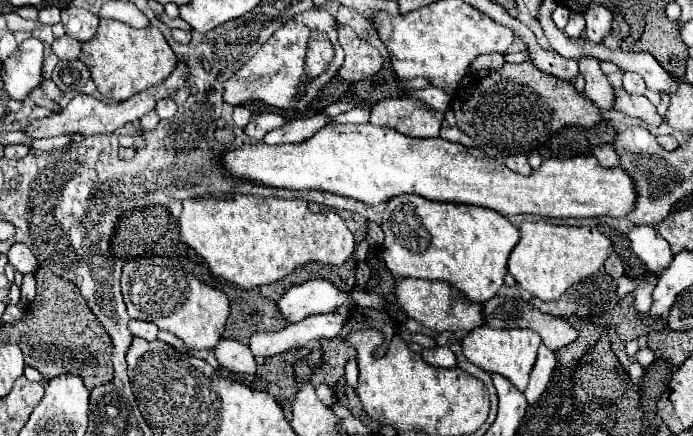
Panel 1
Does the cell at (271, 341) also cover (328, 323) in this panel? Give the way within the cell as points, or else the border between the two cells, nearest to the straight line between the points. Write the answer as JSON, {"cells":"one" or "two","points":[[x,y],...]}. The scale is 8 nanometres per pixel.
{"cells":"one","points":[[300,333]]}

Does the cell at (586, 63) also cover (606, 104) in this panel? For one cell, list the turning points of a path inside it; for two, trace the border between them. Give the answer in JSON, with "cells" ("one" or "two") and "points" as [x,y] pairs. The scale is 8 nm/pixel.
{"cells":"one","points":[[601,84]]}

